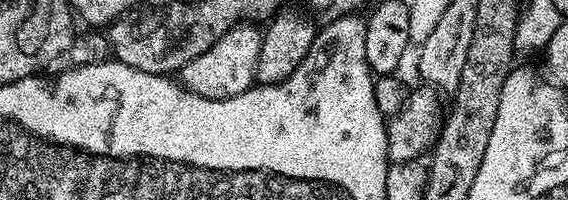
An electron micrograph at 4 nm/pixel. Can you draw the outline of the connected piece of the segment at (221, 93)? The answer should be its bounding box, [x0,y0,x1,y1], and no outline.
[181,23,263,101]

